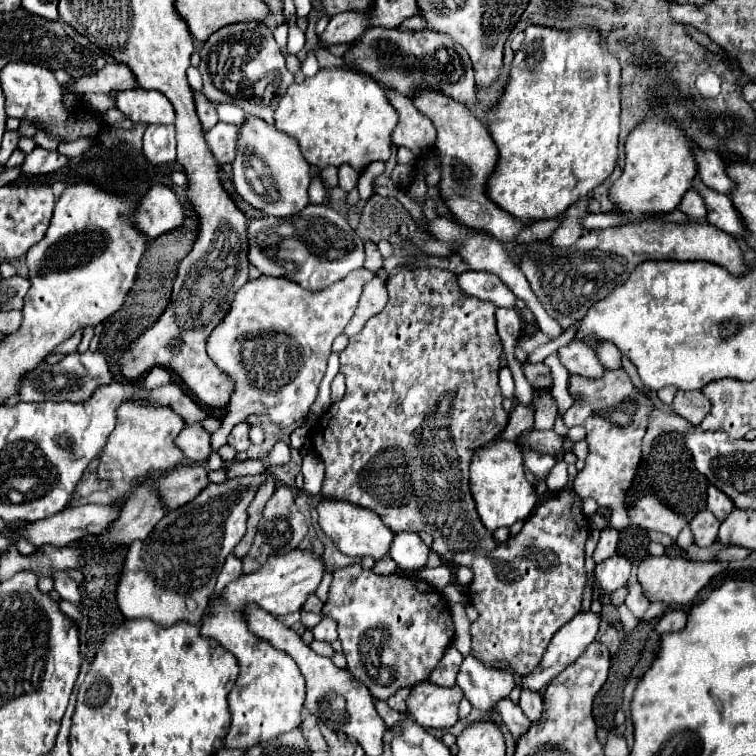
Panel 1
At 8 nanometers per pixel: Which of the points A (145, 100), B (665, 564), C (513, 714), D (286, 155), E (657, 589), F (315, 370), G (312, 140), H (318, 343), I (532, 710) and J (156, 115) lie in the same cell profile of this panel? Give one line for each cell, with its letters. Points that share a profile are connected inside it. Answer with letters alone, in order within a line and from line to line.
A J
B E
C
D
F H
G
I

